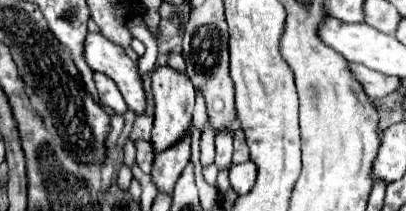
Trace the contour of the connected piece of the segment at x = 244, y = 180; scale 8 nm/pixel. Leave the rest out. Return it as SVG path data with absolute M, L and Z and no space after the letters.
M252 160L230 166L230 184L236 194L248 194L256 180L256 164Z

